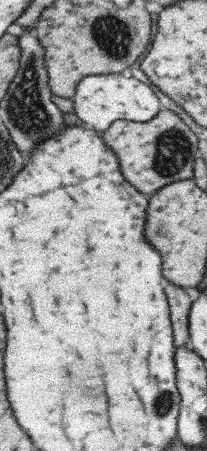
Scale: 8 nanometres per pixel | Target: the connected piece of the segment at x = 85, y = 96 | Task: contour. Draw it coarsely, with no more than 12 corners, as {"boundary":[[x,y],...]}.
{"boundary":[[121,74],[87,76],[73,96],[95,130],[149,122],[155,90]]}

